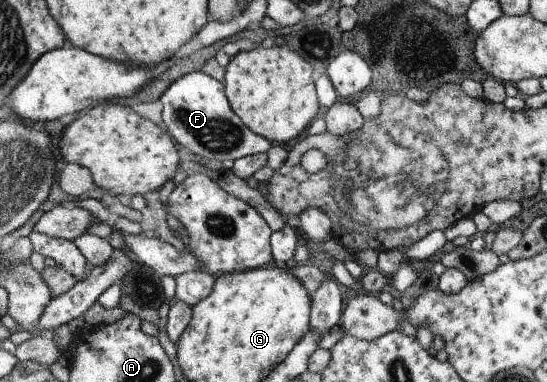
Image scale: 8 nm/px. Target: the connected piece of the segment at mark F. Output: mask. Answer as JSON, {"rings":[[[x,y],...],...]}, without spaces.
{"rings":[[[202,70],[179,77],[159,99],[163,103],[162,119],[171,136],[194,155],[222,163],[266,153],[272,145],[267,137],[254,133],[234,112],[226,96],[226,85]]]}

